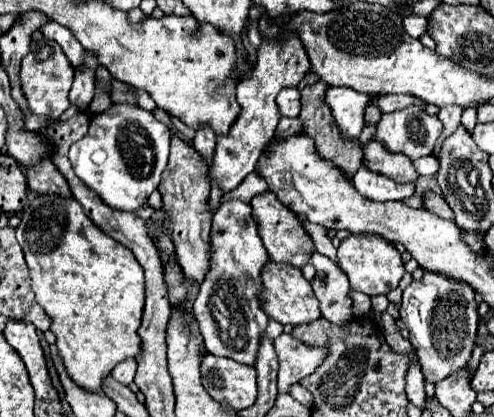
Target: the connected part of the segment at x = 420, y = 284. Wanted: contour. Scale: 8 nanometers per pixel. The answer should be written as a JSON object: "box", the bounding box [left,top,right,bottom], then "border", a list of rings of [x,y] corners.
{"box":[400,271,478,383],"border":[[[424,271],[420,281],[412,281],[404,289],[400,319],[410,331],[410,343],[418,349],[426,381],[438,383],[466,367],[478,331],[478,303],[474,295],[476,291],[468,283],[434,271]]]}

